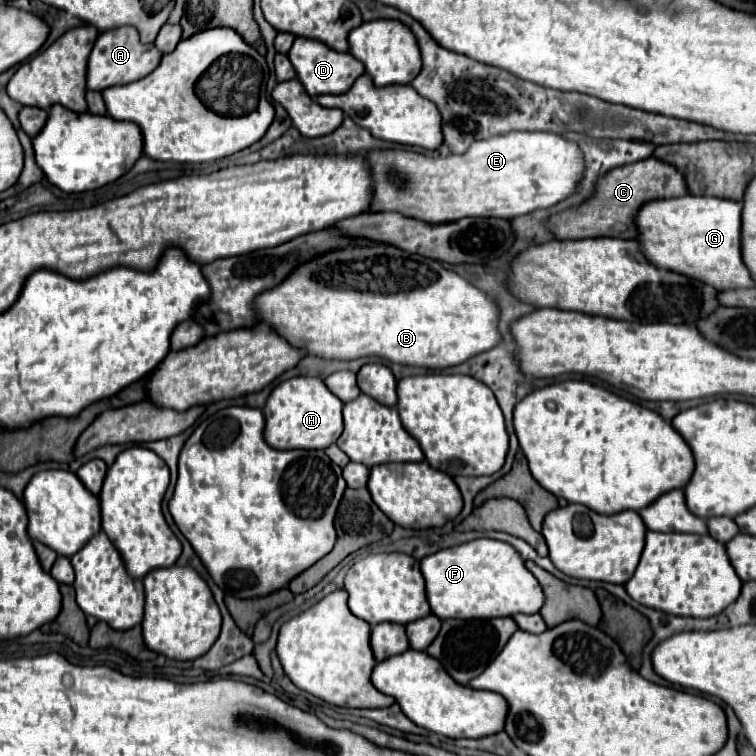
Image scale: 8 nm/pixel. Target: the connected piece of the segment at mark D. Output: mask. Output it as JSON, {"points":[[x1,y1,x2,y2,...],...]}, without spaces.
{"points":[[296,37,288,57,290,57,290,61,296,69,296,75,298,75,300,83,304,85,304,89,308,91,310,97,318,97,318,95,324,95,324,93,342,95,364,73,362,61,358,61,350,53,338,53,338,51,330,49,328,45,322,45,320,41,306,39,306,37]]}

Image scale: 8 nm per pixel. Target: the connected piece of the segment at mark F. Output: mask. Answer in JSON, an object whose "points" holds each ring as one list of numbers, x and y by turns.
{"points":[[474,539,460,547,442,549,434,555,428,555,420,563,422,575,426,579,426,593,432,607,432,613,440,619,490,619,490,617,514,617,516,613,538,613,544,605,544,591,538,579,524,567,522,557,516,549,504,541,496,539]]}

